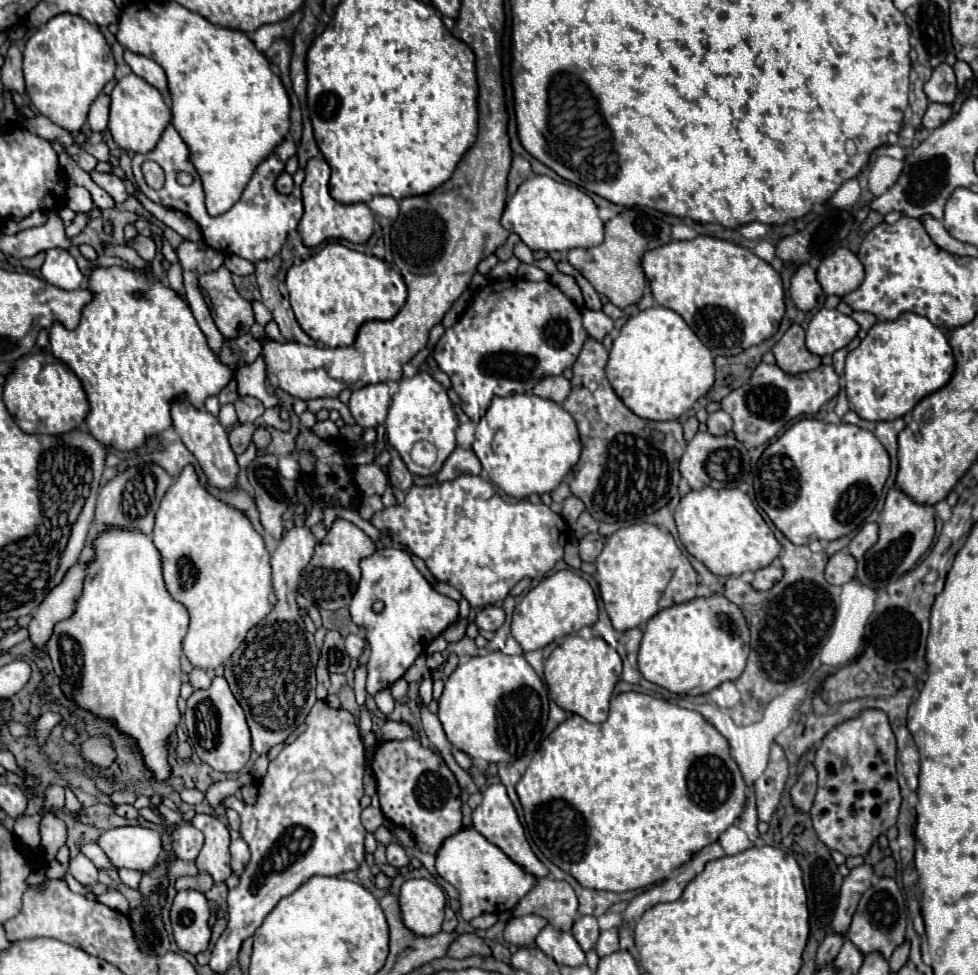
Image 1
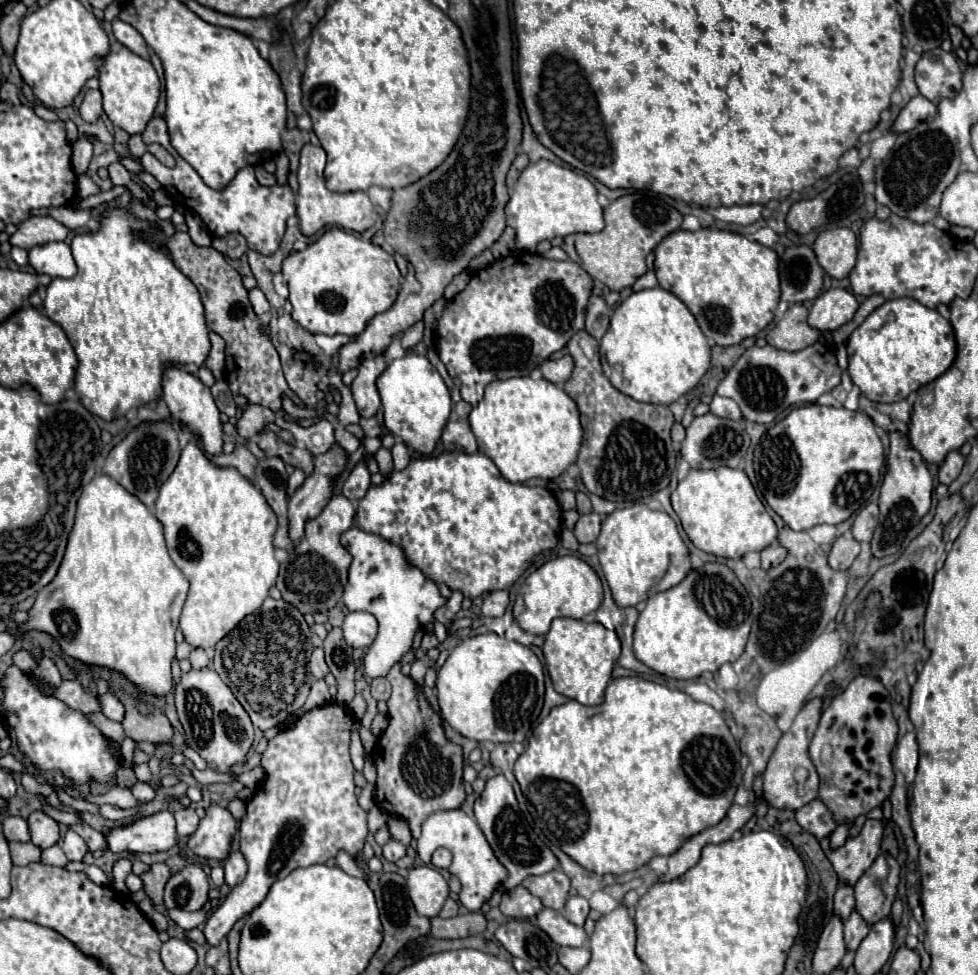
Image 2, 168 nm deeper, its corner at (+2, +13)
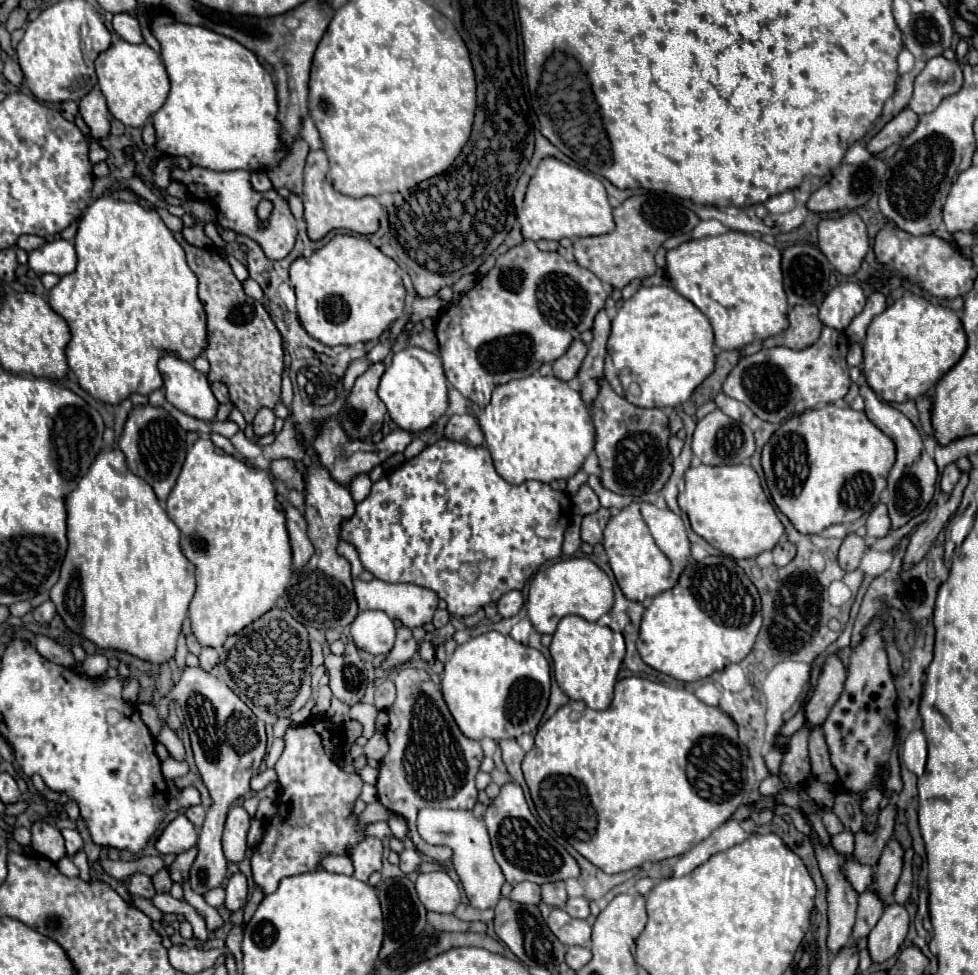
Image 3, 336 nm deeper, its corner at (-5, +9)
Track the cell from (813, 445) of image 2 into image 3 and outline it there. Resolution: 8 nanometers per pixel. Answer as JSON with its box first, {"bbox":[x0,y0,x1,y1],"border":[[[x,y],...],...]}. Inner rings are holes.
{"bbox":[762,404,896,534],"border":[[[826,404],[786,420],[768,440],[762,450],[762,468],[766,474],[768,490],[782,514],[790,518],[794,528],[802,534],[820,534],[832,524],[854,522],[870,512],[886,488],[886,478],[896,460],[894,442],[876,428],[864,412],[852,408],[838,408]]]}

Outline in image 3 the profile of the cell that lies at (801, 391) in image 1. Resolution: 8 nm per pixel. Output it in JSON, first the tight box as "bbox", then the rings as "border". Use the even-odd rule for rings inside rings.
{"bbox":[722,326,850,422],"border":[[[824,326],[822,336],[808,348],[792,350],[776,346],[742,358],[728,374],[722,392],[744,402],[758,418],[766,422],[782,422],[806,408],[830,404],[846,396],[850,388],[846,352],[848,338],[844,338],[842,332]]]}

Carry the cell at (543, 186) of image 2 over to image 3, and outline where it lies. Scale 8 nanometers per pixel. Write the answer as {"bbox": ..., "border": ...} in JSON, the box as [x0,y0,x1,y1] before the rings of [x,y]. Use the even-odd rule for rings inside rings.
{"bbox":[520,158,614,242],"border":[[[544,158],[538,164],[536,174],[528,182],[520,224],[522,224],[522,236],[528,240],[534,240],[534,242],[538,242],[542,238],[544,240],[562,240],[562,238],[574,238],[574,236],[600,236],[600,234],[608,234],[614,230],[612,206],[608,204],[608,194],[604,190],[604,184],[596,176],[582,172],[580,168],[570,166],[558,158]]]}

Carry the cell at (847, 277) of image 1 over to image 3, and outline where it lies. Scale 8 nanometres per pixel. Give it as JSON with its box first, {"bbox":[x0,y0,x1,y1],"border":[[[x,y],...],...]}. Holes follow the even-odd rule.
{"bbox":[818,212,870,274],"border":[[[856,212],[822,220],[818,224],[818,248],[840,274],[854,274],[870,248],[864,220]]]}

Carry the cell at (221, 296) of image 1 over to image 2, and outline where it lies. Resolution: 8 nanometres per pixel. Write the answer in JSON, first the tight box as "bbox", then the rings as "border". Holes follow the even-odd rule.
{"bbox":[149,232,287,412],"border":[[[177,232],[171,236],[171,240],[159,244],[153,242],[149,236],[149,242],[155,248],[167,248],[173,264],[195,284],[195,288],[201,294],[203,306],[205,306],[205,318],[209,330],[221,334],[225,340],[225,372],[227,372],[227,382],[231,386],[233,394],[245,394],[251,404],[261,404],[265,408],[271,408],[277,412],[281,408],[281,394],[287,392],[287,382],[281,372],[279,356],[273,344],[265,334],[259,332],[261,320],[253,312],[247,290],[241,282],[241,274],[229,266],[225,256],[217,252],[215,248],[201,248],[193,244],[189,234]]]}

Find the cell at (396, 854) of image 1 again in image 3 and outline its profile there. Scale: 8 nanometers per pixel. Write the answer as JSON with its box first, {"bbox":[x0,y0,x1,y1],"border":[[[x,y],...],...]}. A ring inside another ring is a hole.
{"bbox":[400,848,420,874],"border":[[[406,848],[402,854],[400,854],[400,870],[404,874],[412,874],[412,872],[418,872],[418,866],[420,866],[420,854],[414,850],[414,848]]]}

